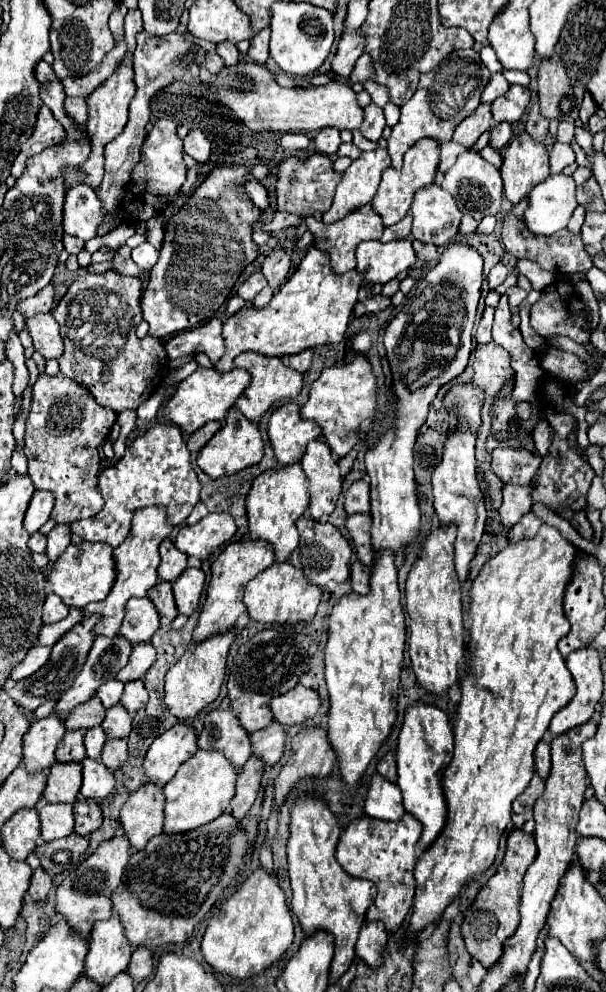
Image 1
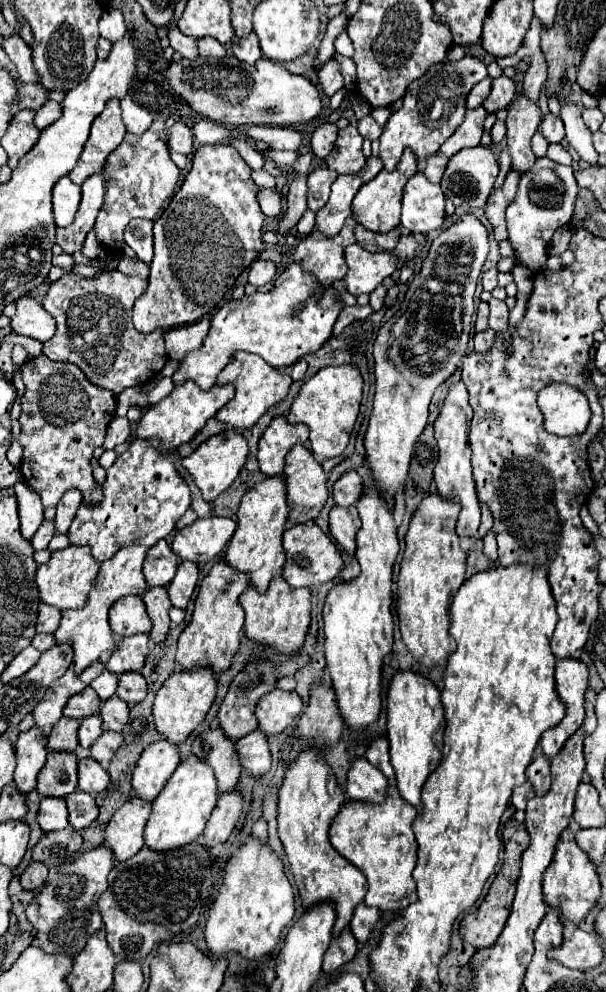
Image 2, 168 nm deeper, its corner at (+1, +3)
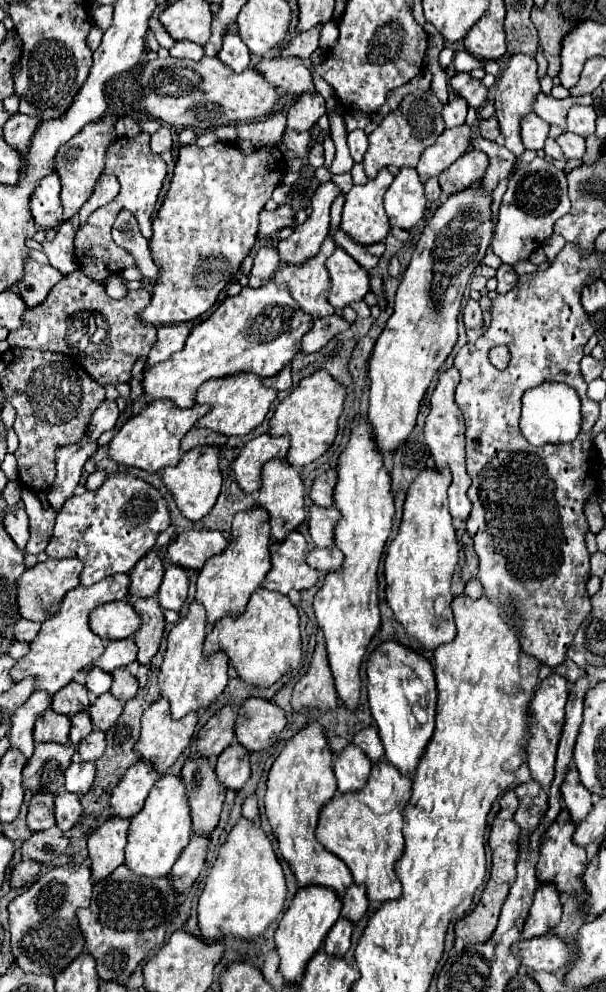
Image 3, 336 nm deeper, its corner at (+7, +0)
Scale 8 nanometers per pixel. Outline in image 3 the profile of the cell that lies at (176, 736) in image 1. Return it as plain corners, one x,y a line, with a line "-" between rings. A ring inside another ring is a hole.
142,760
132,764
112,792
110,804
114,814
122,818
132,818
134,814
138,814
144,806
146,796
150,794
150,788
158,782
158,778
160,774
154,772
150,764
142,764

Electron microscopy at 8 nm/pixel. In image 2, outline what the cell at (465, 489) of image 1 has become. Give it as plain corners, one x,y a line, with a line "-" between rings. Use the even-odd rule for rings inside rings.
462,381
450,385
448,395
444,399
442,411
434,421
434,437
438,441
438,463
434,467
434,481
440,495
450,495
452,491
460,499
460,515
456,533
460,537
474,537
480,525
480,503
474,489
472,465
470,465
470,449
468,449
468,421
472,419
472,407
468,405
468,391

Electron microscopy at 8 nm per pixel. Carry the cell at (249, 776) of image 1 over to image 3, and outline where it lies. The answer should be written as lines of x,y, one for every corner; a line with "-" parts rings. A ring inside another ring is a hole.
192,836
190,844
184,848
182,856
176,860
172,868
174,888
178,892
186,892
194,880
200,876
200,870
206,862
206,850
210,846
210,836

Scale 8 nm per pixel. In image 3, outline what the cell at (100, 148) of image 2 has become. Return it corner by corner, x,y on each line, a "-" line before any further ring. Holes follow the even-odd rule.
106,114
104,118
100,118
98,122
90,122
86,124
86,128
82,128
82,132
78,136
74,136
74,140
70,140
68,144
64,144
58,154
56,154
56,172
60,176
62,182
62,206
64,206
64,220
74,218
80,210
80,206
90,198
90,194
94,192
94,184
100,178
102,170
104,170
104,158
106,158
106,148
116,140
116,132
114,132
114,116

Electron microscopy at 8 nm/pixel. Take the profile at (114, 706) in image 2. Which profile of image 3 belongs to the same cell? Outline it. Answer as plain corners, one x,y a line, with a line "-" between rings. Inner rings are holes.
102,694
98,696
98,700
90,706
90,718
92,718
92,724
106,732
116,720
118,716
122,714
122,708
124,704
120,700
116,700
112,694

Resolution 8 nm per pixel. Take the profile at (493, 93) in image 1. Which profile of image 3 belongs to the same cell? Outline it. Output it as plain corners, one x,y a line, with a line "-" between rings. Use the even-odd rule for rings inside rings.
454,96
454,98
446,104
446,108
442,110
442,118
444,118
446,128
460,126
460,124
466,120
466,112
468,112
466,100
462,100
462,96

